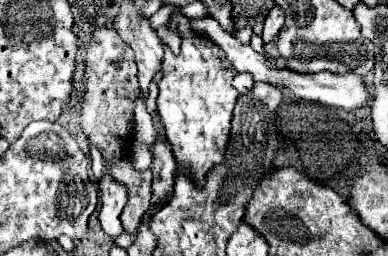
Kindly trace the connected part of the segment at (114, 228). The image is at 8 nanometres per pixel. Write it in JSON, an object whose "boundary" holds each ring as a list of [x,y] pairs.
{"boundary":[[[104,173],[104,179],[98,183],[100,189],[100,227],[108,237],[118,237],[122,233],[122,223],[120,223],[120,213],[126,205],[126,187],[118,185],[116,181],[110,181],[108,173]]]}

